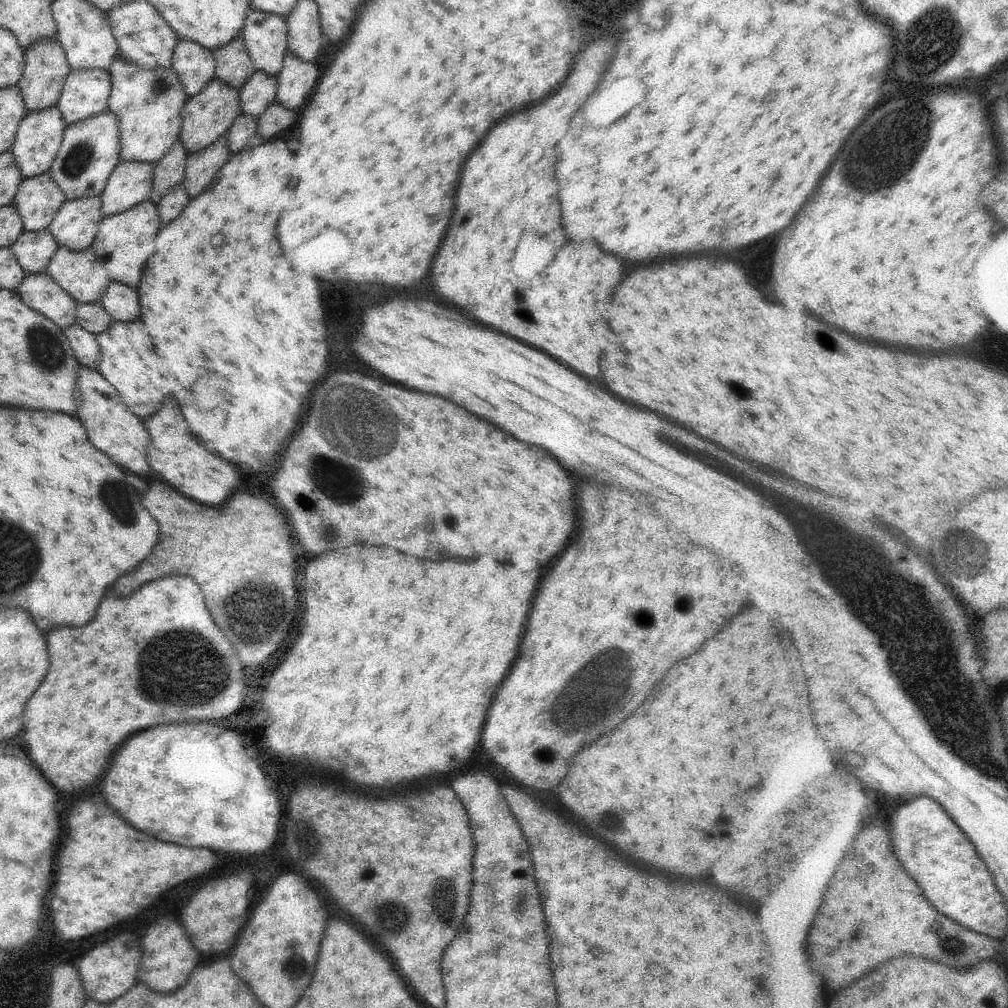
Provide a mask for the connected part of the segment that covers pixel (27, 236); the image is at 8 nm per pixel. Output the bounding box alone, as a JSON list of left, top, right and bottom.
[11,228,59,275]

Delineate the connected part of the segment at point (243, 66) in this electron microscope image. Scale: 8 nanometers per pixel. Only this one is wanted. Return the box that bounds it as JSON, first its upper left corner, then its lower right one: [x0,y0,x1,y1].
[213,35,255,90]

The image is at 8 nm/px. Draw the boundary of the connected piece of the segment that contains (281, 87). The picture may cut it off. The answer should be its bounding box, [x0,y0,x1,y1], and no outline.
[275,54,320,110]

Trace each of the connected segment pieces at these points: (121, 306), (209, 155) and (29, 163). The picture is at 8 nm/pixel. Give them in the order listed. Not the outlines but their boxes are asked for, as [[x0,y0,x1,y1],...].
[[99,281,140,322],[182,131,232,200],[11,106,66,178]]

